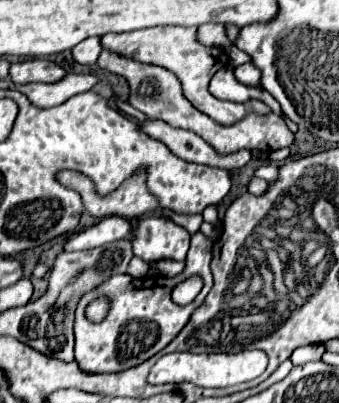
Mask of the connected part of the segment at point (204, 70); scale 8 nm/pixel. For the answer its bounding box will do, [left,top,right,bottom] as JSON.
[100,25,270,125]

